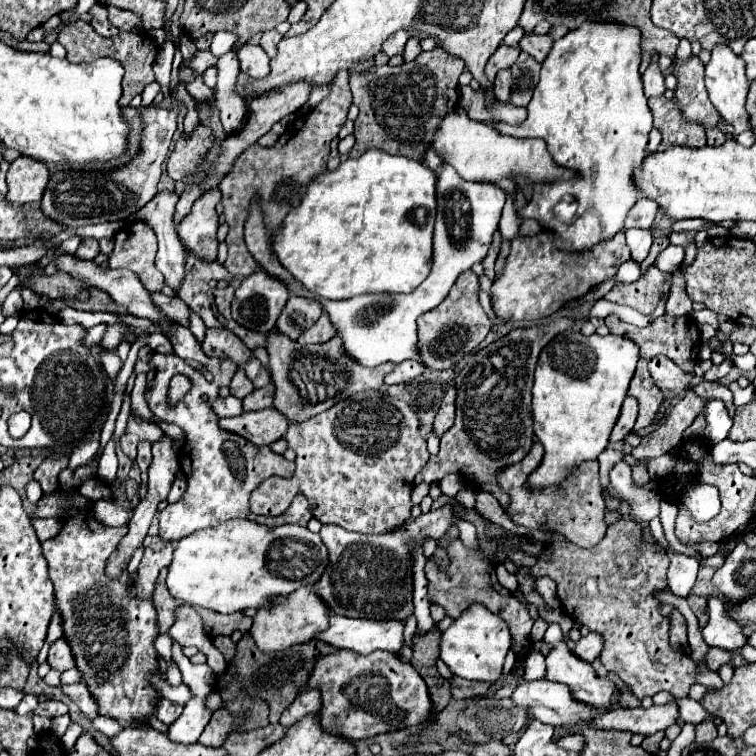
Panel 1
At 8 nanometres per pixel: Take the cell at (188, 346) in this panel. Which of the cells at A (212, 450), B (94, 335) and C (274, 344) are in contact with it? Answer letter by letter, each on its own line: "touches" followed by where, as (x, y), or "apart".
A: touches (179, 356)
B: apart
C: apart

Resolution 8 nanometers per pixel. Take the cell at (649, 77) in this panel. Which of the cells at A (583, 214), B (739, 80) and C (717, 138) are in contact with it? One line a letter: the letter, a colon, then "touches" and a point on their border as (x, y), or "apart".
A: touches (642, 88)
B: apart
C: apart

